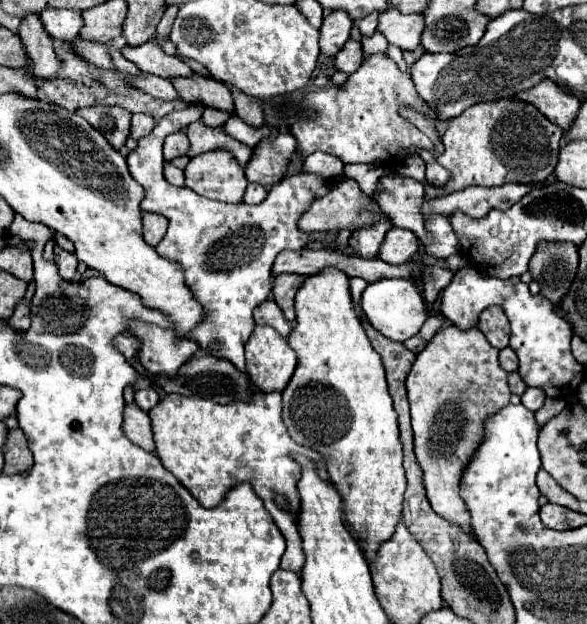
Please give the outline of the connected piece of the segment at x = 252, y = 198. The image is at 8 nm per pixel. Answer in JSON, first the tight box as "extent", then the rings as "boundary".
{"extent":[244,183,268,203],"boundary":[[[250,183],[248,189],[246,189],[246,195],[244,195],[244,203],[260,203],[262,199],[266,199],[268,191],[262,187],[262,185],[256,185],[256,183]]]}

